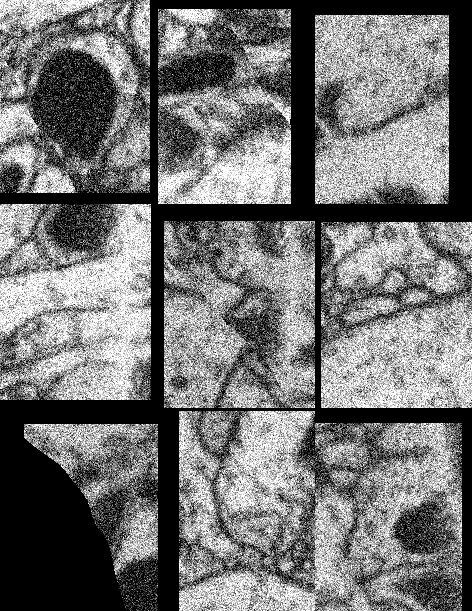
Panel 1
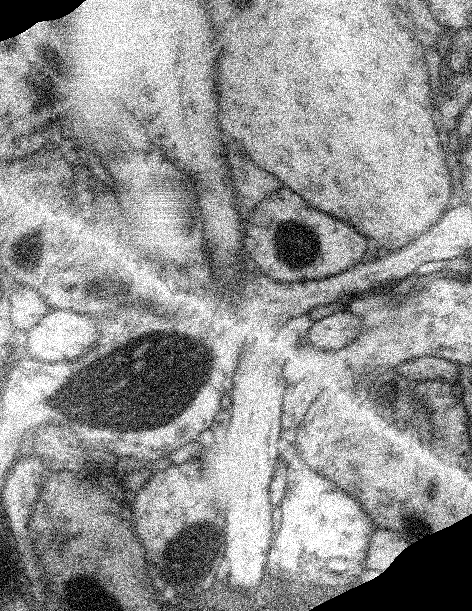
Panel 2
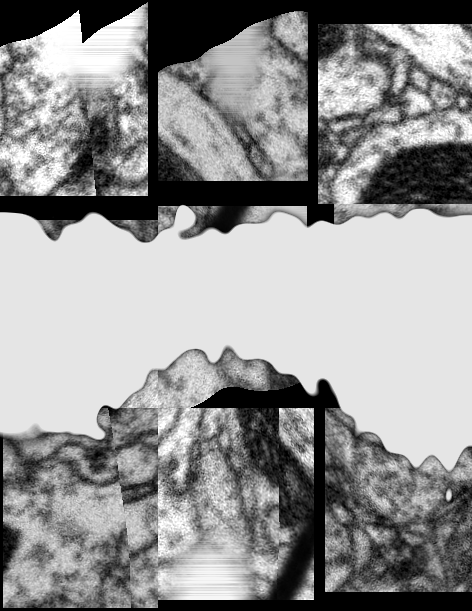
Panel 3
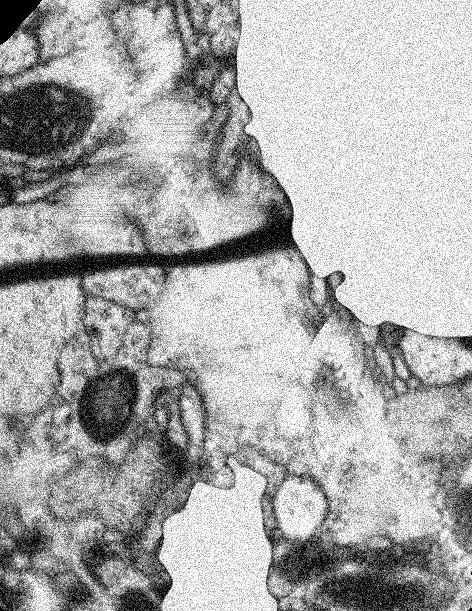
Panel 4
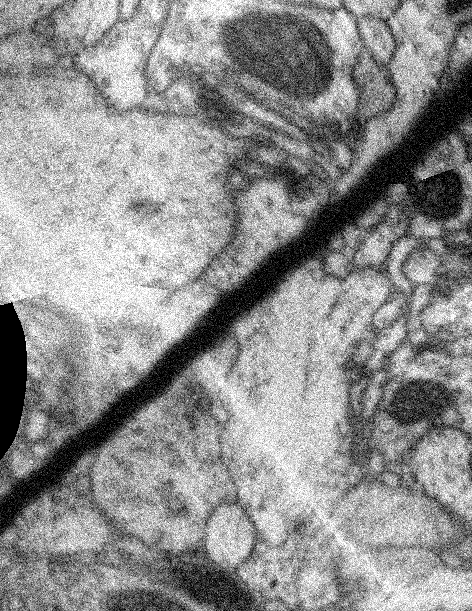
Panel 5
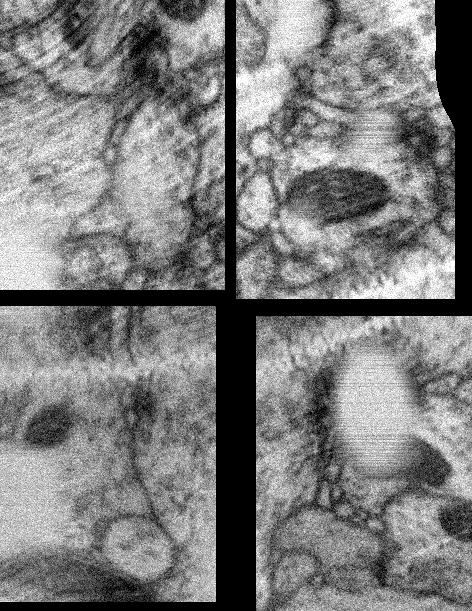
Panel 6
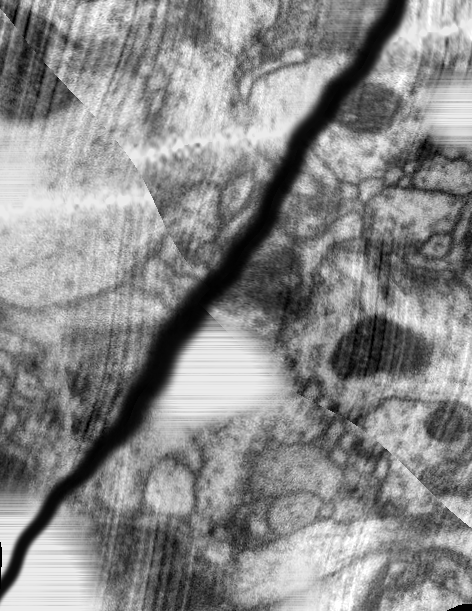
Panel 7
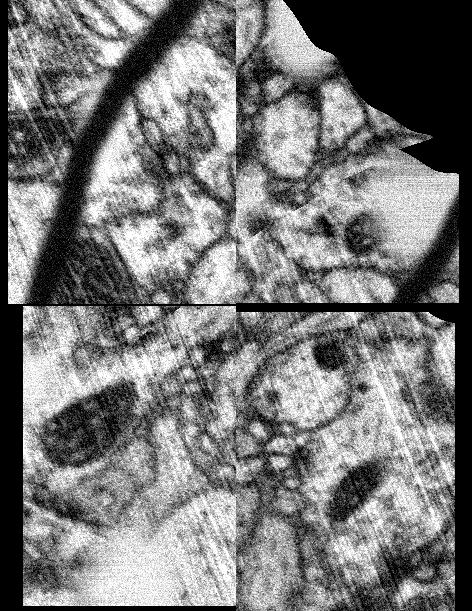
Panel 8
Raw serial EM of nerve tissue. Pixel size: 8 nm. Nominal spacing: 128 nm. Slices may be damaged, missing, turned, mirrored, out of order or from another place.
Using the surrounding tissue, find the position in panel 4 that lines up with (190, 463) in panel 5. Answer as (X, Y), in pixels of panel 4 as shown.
(226, 482)

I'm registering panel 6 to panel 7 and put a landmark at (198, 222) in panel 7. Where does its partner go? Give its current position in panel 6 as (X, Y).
(119, 271)

